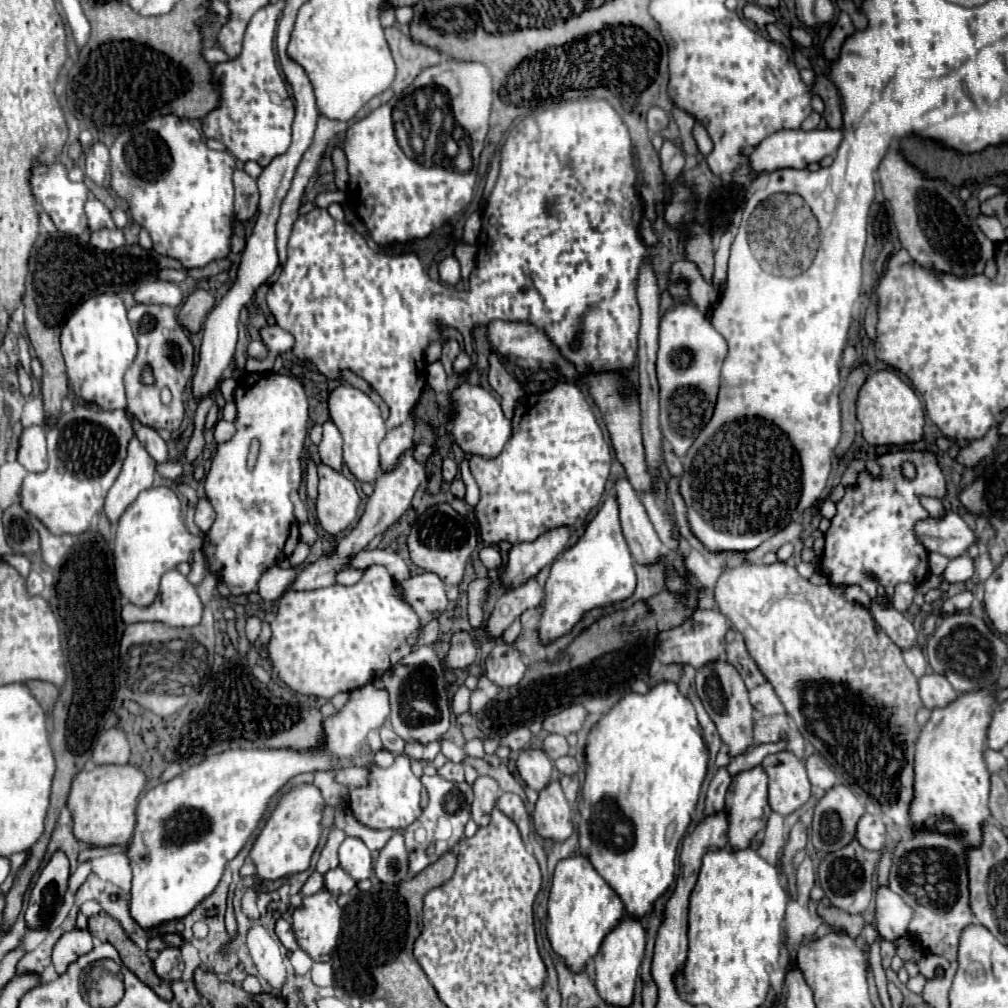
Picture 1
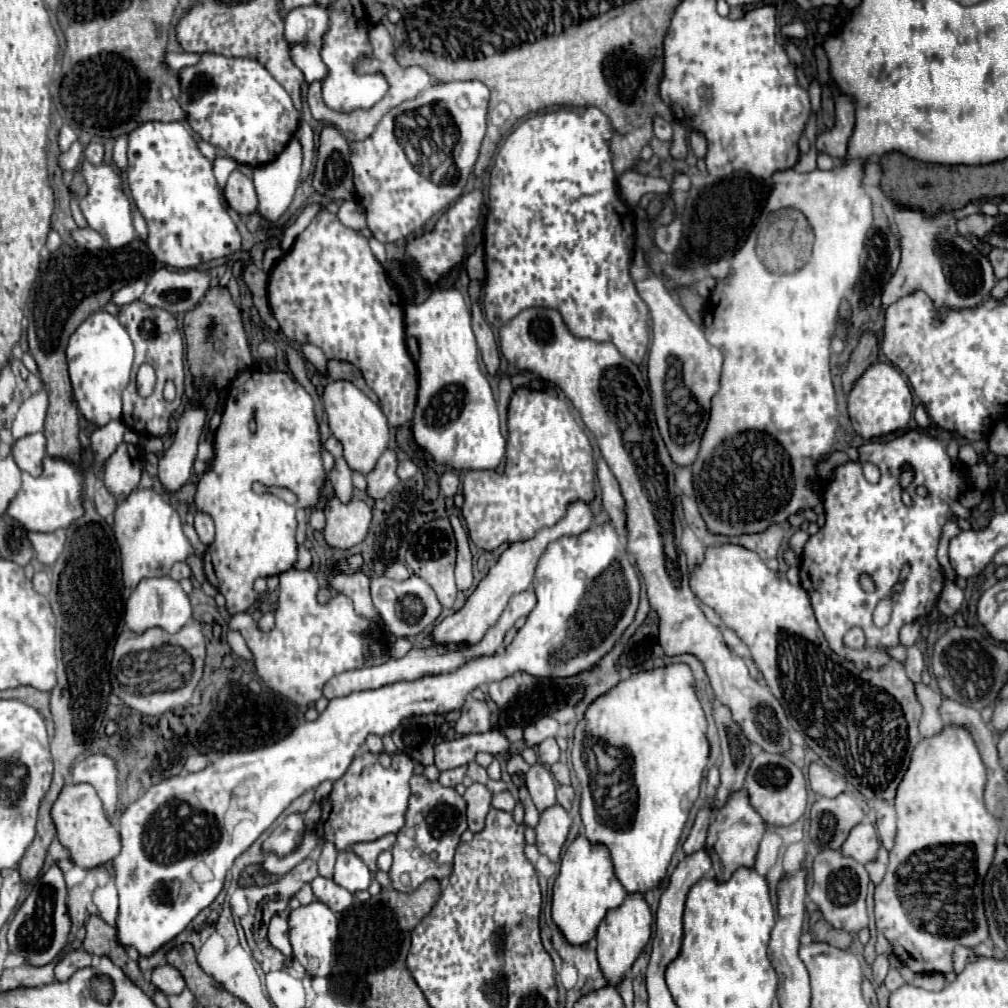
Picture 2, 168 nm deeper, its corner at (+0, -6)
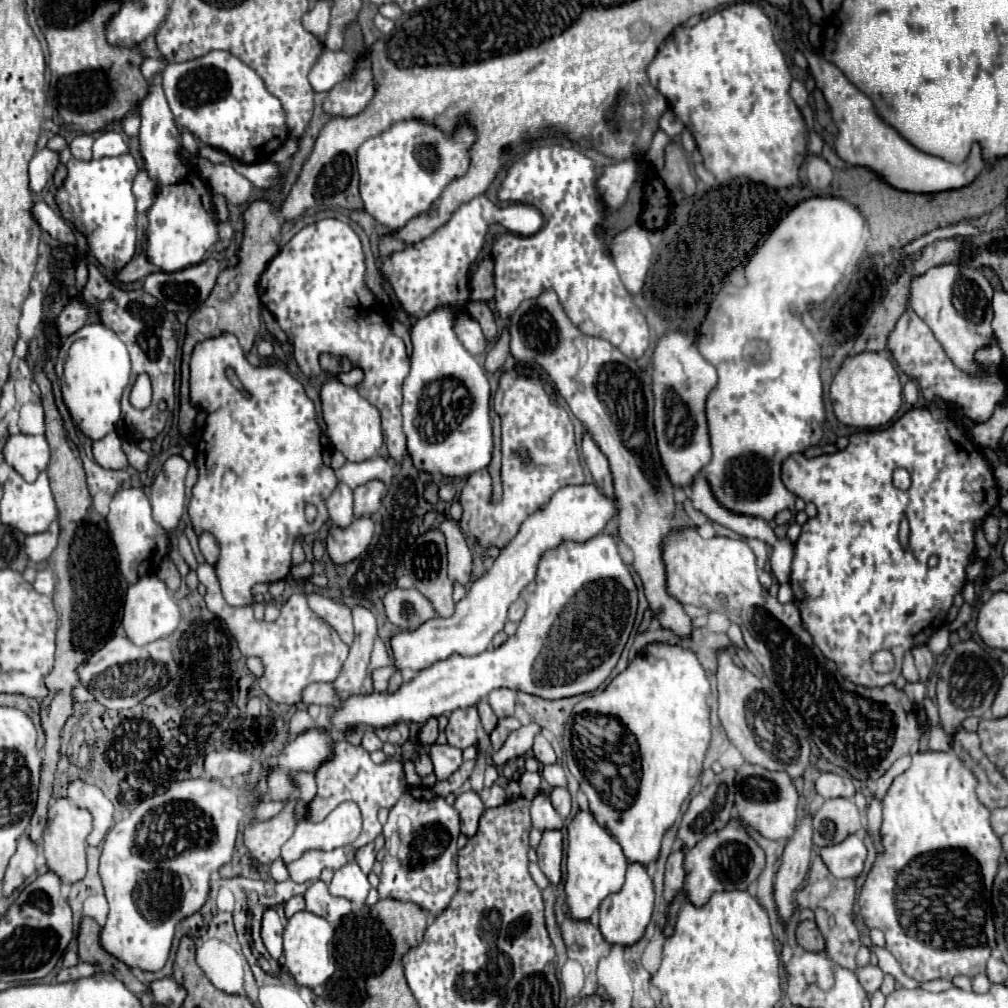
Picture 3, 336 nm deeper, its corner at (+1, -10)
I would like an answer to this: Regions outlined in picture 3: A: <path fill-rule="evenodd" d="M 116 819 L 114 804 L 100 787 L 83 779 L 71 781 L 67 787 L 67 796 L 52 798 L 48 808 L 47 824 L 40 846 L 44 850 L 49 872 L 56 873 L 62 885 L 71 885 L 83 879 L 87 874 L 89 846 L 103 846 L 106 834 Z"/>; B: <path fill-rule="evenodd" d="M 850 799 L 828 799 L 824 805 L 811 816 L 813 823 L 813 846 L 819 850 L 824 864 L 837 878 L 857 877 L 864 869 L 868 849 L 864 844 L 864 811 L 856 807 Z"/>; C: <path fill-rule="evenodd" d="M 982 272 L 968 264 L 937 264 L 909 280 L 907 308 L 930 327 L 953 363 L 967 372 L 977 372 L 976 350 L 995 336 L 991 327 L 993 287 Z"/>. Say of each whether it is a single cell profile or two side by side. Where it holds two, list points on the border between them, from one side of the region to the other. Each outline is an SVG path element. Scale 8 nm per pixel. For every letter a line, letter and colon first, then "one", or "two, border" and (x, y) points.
A: two, border (66, 798), (91, 812), (92, 827), (86, 840), (89, 845)
B: two, border (861, 833), (849, 834), (835, 845), (823, 846), (819, 850)
C: one

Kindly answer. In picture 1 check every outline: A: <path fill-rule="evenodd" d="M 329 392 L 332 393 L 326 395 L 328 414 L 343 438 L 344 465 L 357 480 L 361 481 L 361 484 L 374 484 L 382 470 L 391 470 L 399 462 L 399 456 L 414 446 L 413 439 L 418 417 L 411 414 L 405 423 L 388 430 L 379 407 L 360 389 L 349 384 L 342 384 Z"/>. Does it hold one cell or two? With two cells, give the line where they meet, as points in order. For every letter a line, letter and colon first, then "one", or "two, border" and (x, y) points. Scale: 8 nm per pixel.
A: two, border (388, 430), (378, 444), (379, 462), (382, 469)

